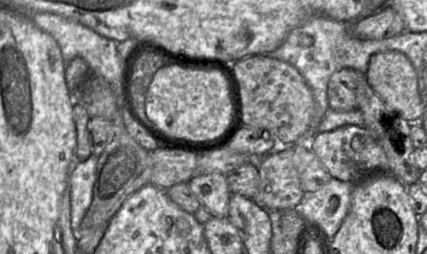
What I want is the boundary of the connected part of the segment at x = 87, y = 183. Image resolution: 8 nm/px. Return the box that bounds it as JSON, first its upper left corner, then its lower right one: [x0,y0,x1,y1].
[69,153,99,232]

